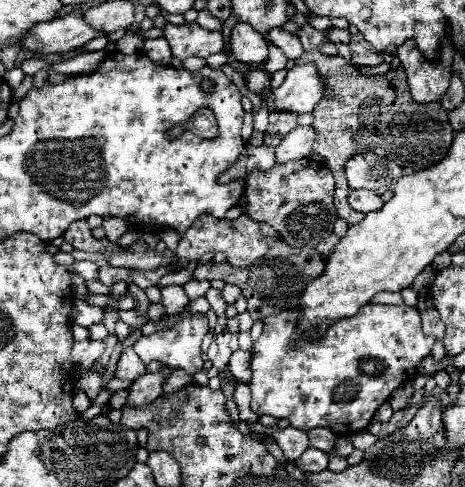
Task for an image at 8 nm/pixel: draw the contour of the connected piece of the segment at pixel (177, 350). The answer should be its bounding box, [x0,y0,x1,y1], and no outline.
[133,313,209,375]

